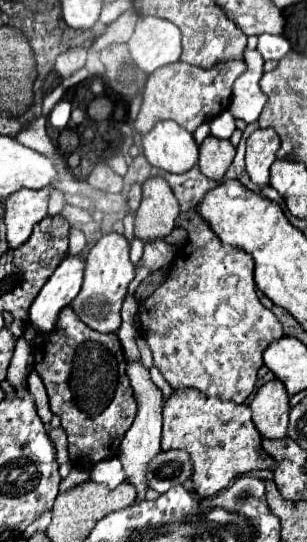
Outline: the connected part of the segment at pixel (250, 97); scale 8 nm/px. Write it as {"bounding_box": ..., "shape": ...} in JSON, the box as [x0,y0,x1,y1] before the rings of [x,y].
{"bounding_box":[230,50,268,124],"shape":[[[246,50],[244,60],[248,62],[248,70],[232,86],[230,114],[250,124],[258,120],[264,104],[268,102],[268,96],[262,92],[258,84],[264,74],[264,58],[258,50]]]}

